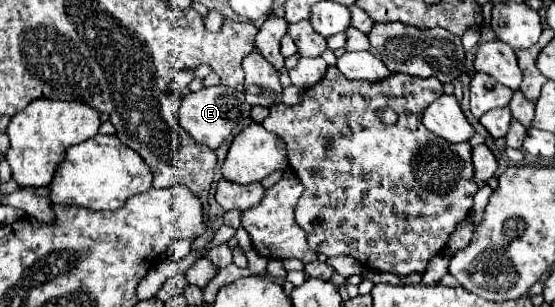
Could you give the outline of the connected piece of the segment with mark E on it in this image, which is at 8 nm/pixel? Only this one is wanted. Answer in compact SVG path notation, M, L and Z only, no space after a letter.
M216 85L216 87L204 87L196 93L188 93L182 97L180 105L180 125L202 145L208 145L210 149L218 149L218 145L232 135L234 131L242 131L252 123L250 119L250 105L246 103L244 91L236 91L232 87Z

